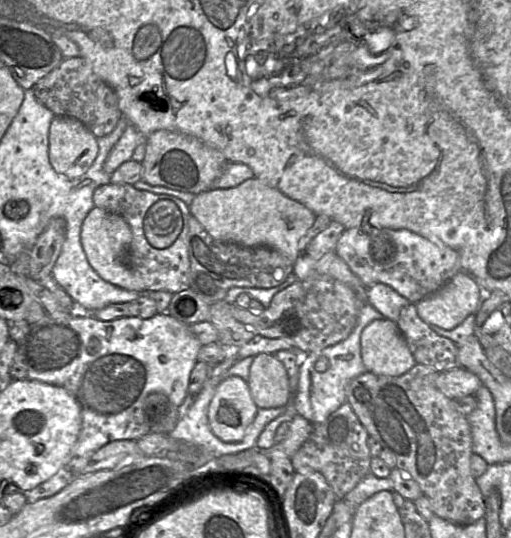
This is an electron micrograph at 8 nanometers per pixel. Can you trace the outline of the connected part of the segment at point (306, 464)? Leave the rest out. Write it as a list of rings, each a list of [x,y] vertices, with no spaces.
[[[346,401],[323,423],[314,424],[309,438],[291,457],[291,463],[296,472],[321,473],[332,488],[336,499],[340,500],[371,472],[372,456],[368,438],[369,433]]]

